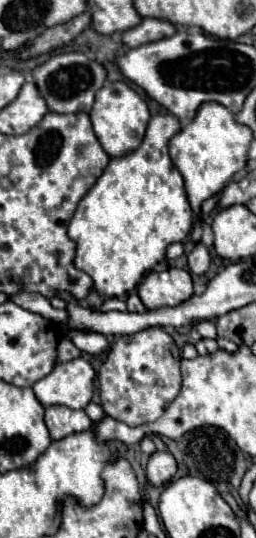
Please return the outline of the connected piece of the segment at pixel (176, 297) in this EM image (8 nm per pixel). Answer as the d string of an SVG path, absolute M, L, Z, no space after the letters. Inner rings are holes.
M170 267L166 271L152 271L138 285L138 295L146 309L174 307L192 295L192 279L184 269Z

